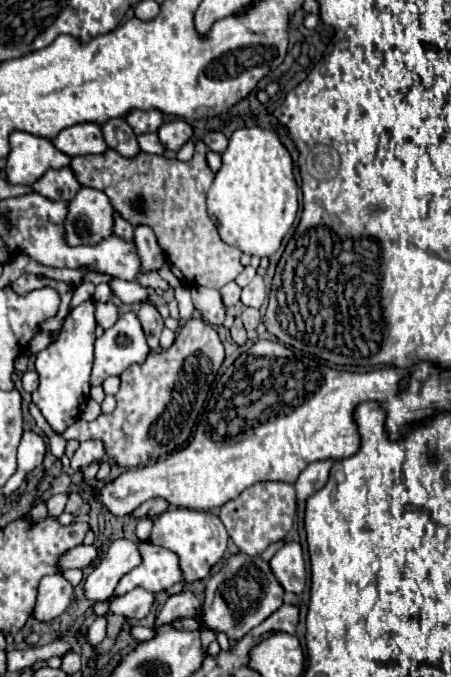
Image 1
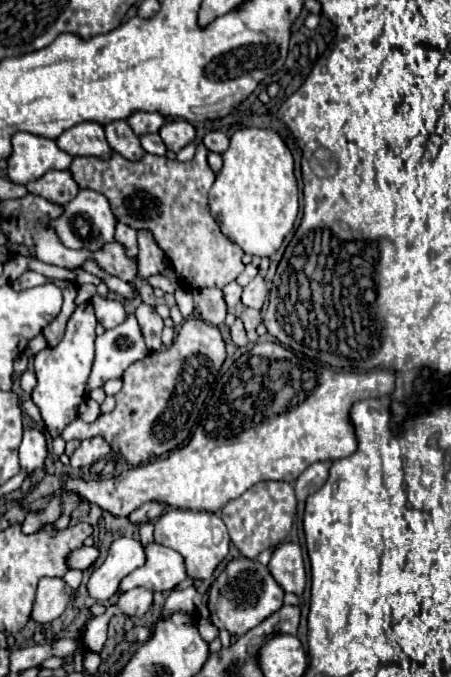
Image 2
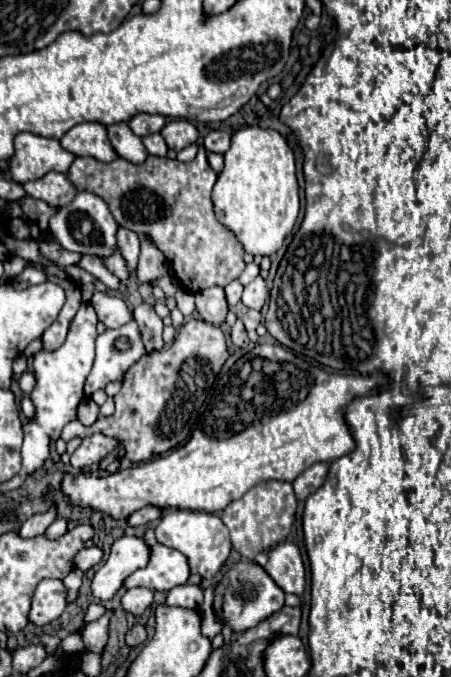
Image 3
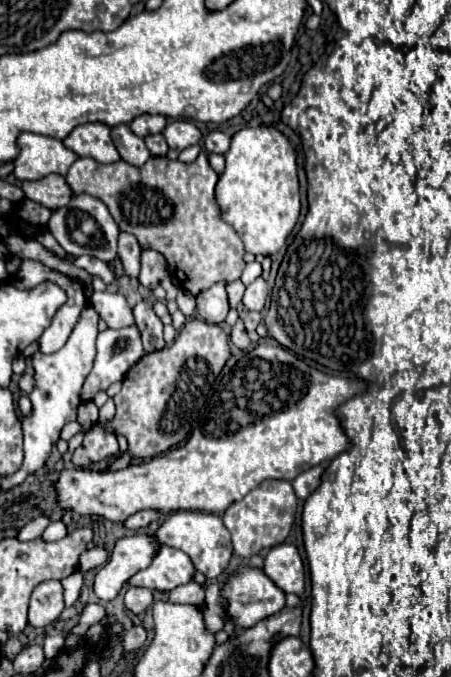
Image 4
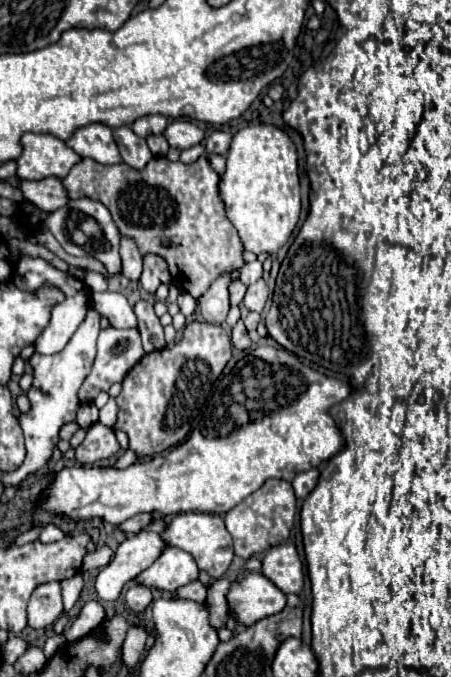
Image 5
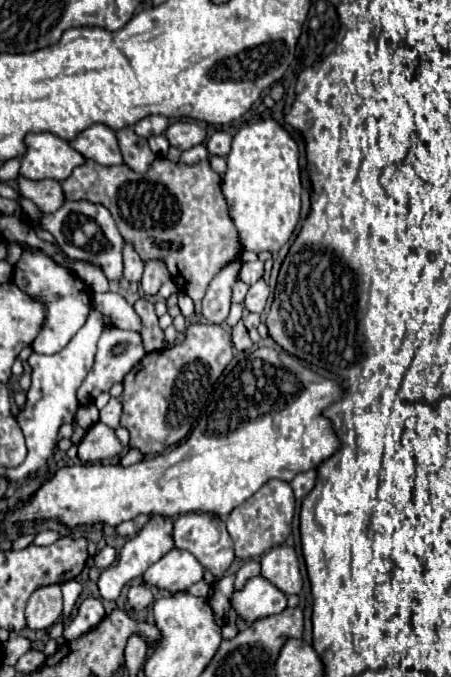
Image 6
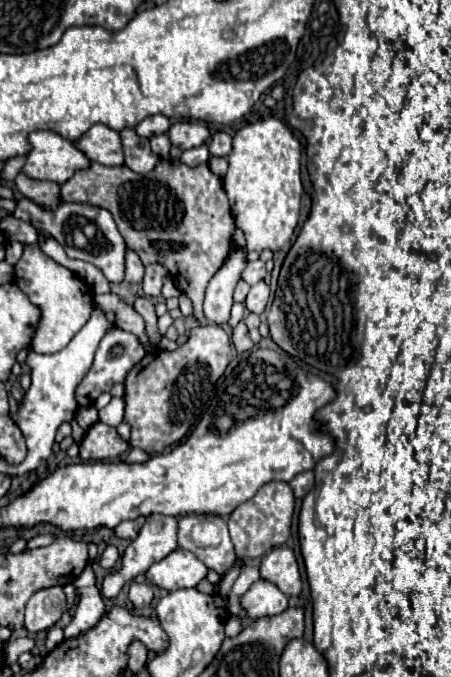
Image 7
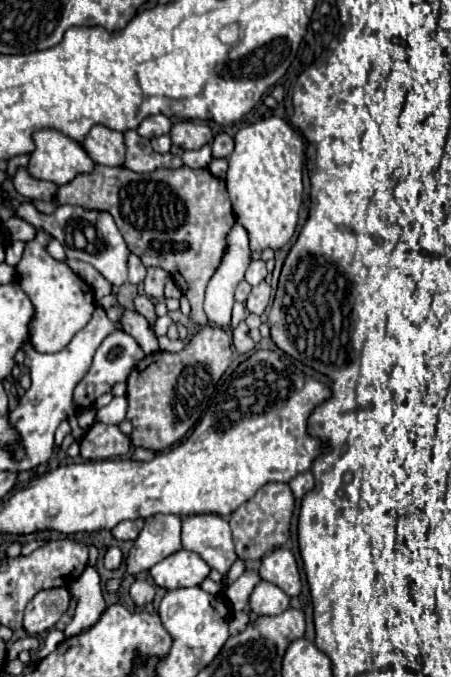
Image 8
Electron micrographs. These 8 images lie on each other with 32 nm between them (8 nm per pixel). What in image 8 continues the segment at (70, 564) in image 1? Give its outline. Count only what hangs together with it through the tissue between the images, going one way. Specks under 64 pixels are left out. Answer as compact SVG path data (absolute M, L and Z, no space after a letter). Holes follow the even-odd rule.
M110 546L106 550L106 554L104 554L104 568L114 570L114 568L118 568L122 564L122 560L124 560L124 556L122 556L120 548L118 546Z

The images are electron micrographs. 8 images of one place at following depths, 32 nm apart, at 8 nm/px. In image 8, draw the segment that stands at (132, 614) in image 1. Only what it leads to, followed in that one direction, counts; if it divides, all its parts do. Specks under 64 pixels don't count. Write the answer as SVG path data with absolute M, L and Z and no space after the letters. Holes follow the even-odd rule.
M136 580L130 586L130 598L136 606L146 606L154 600L154 586L148 580Z

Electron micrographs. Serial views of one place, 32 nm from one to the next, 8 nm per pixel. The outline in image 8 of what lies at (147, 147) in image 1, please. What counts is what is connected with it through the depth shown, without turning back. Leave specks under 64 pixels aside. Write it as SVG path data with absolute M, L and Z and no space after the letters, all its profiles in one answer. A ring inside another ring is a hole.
M168 134L158 136L158 138L152 138L150 142L152 142L154 152L158 152L158 154L168 154L170 152L170 136Z

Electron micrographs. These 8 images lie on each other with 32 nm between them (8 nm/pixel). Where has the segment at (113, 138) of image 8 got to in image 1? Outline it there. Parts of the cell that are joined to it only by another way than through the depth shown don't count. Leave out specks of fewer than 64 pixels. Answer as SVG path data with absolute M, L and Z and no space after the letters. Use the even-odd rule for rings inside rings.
M84 122L84 124L74 124L70 128L64 128L54 140L52 144L68 154L70 158L74 156L84 156L84 154L100 154L106 152L108 146L104 144L102 132L98 124L92 122Z

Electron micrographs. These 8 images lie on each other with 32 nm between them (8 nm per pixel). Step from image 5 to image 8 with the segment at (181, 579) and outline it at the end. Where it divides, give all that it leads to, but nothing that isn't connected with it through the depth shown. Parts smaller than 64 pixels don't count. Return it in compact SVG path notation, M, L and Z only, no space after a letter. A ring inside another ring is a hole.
M182 548L164 558L162 562L154 564L148 574L152 576L156 586L174 590L174 588L198 586L208 576L208 572L210 568L208 564L204 564L204 560L200 560L200 556Z

